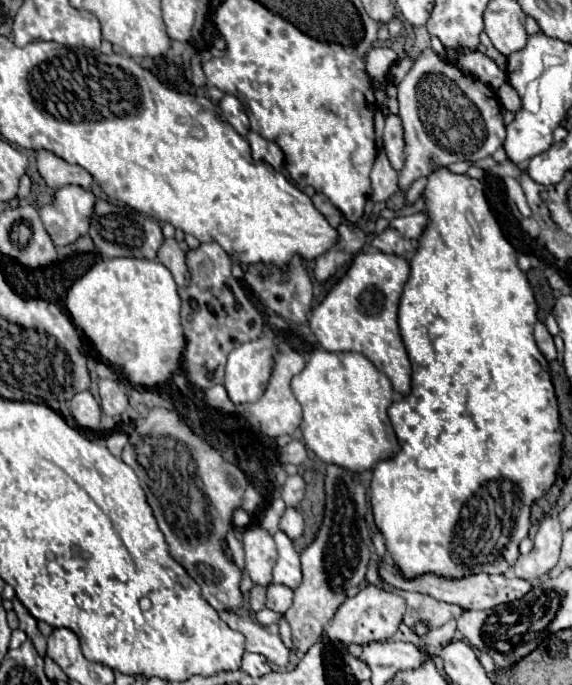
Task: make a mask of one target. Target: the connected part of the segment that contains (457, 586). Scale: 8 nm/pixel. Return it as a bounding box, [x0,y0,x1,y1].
[379,564,533,610]

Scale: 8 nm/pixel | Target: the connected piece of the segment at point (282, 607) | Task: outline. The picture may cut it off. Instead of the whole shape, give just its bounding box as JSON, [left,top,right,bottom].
[267,584,293,614]

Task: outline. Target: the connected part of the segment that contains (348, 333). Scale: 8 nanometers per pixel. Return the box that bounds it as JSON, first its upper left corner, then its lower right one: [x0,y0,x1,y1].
[309,254,411,396]

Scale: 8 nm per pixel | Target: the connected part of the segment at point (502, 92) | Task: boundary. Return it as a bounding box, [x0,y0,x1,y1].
[497,84,521,112]

